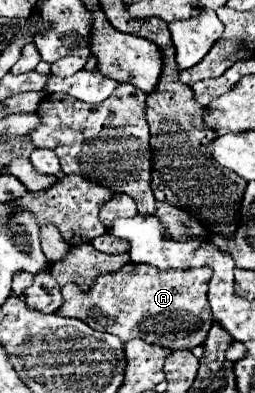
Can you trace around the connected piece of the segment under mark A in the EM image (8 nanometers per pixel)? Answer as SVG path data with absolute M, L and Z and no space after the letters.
M128 263L118 273L100 275L88 293L82 293L74 283L62 287L64 303L56 313L80 319L94 331L112 333L124 343L142 339L170 351L194 349L204 345L212 327L212 311L206 299L210 277L210 267L168 269L162 273L152 265Z

